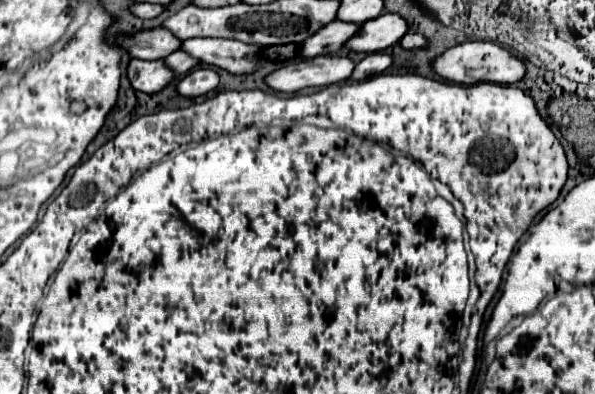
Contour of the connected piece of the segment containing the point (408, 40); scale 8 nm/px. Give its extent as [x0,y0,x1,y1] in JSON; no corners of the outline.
[398,33,426,49]

